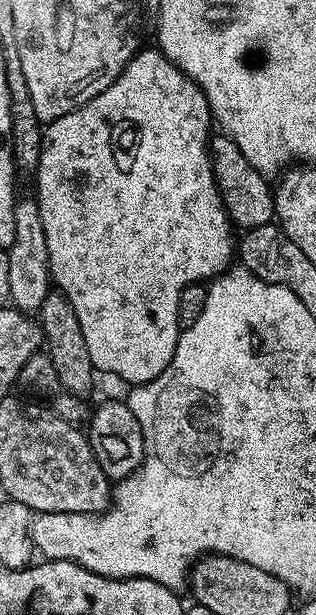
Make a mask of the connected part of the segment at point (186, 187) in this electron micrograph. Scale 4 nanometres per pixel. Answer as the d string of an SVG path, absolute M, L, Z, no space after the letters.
M146 47L129 60L119 79L115 79L115 83L107 87L107 91L83 103L83 107L48 122L43 129L43 148L35 174L35 196L39 215L43 215L43 231L47 231L49 276L52 284L69 300L71 307L75 307L75 316L79 319L79 327L83 327L83 340L87 343L94 370L101 372L102 369L121 381L129 381L130 386L142 385L155 379L155 375L159 375L163 367L171 363L179 336L177 316L179 295L183 287L226 272L231 265L229 260L234 260L235 257L235 229L229 216L225 214L209 162L209 125L211 126L209 104L201 88L178 65L171 63L171 59L165 57L160 48Z

